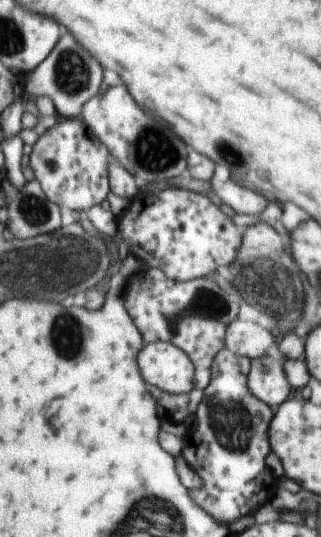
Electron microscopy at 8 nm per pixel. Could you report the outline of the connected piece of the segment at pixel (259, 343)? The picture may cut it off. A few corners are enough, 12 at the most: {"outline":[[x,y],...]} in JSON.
{"outline":[[234,320],[226,327],[224,348],[258,359],[276,343],[255,322]]}

